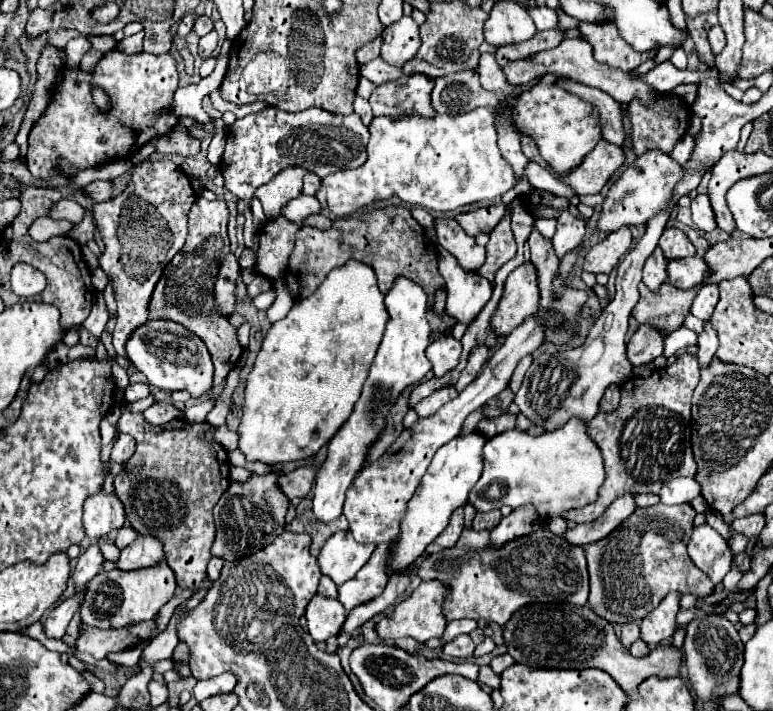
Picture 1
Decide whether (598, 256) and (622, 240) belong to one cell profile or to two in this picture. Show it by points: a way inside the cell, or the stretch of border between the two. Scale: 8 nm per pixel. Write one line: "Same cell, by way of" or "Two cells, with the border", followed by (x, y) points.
Same cell, by way of (610, 249)

